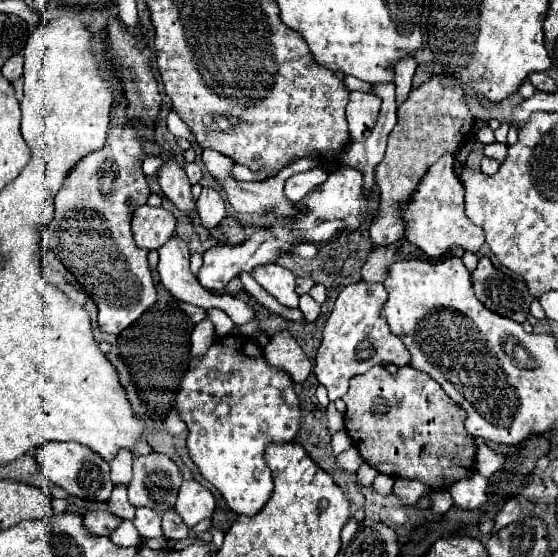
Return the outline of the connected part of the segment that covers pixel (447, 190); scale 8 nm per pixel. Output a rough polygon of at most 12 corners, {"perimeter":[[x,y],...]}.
{"perimeter":[[452,153],[424,173],[400,217],[428,257],[478,253]]}

